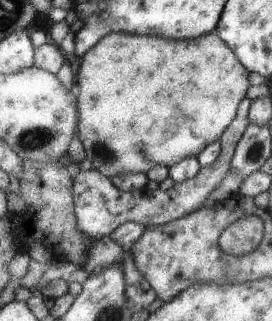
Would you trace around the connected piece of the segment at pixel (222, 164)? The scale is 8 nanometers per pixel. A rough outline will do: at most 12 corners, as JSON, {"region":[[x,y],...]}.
{"region":[[251,106],[222,155],[169,190],[120,191],[96,169],[74,178],[78,229],[98,240],[126,222],[161,226],[196,211],[222,183]]}

